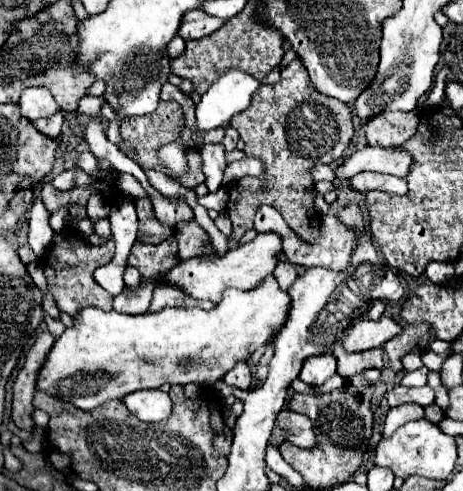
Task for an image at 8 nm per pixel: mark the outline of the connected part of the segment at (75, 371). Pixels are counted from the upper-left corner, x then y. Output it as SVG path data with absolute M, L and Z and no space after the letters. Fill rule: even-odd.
M267 275L255 289L239 291L225 289L223 299L211 309L161 309L157 313L123 315L117 311L101 311L85 307L75 315L75 325L51 347L47 361L39 373L37 389L47 391L53 397L65 399L83 411L91 411L109 399L123 399L137 389L157 389L161 385L213 385L223 379L237 361L247 361L259 347L273 341L279 329L287 323L291 309L291 297L283 291L275 275Z

